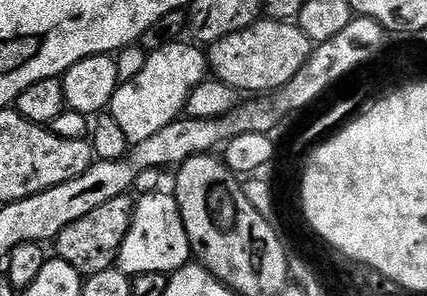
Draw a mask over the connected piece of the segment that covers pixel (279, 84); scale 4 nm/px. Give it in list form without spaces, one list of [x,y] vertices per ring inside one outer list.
[[[260,19],[257,20],[252,26],[248,26],[244,30],[240,30],[236,34],[228,34],[228,38],[220,38],[216,43],[209,45],[208,48],[208,68],[212,71],[213,79],[223,80],[228,87],[237,90],[242,94],[274,94],[277,93],[280,89],[283,88],[288,82],[292,82],[292,78],[296,78],[296,74],[300,70],[300,66],[304,66],[304,62],[310,59],[310,53],[312,51],[312,43],[309,37],[305,35],[298,27],[297,23],[287,22],[285,19]]]

